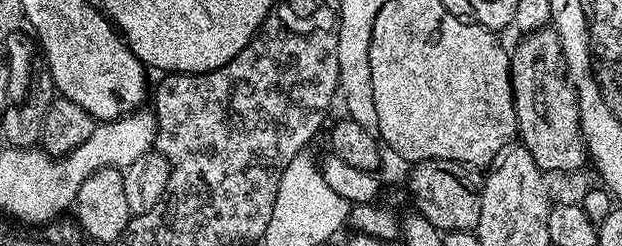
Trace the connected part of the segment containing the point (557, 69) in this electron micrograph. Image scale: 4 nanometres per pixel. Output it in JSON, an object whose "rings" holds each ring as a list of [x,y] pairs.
{"rings":[[[553,28],[537,30],[535,34],[525,35],[518,47],[513,47],[510,56],[510,79],[514,93],[514,107],[518,121],[518,138],[521,145],[532,152],[536,164],[543,172],[559,170],[562,174],[570,174],[582,165],[587,165],[588,151],[586,140],[582,136],[582,121],[578,110],[578,93],[570,84],[566,72],[566,61],[562,59],[562,45],[558,33]]]}

